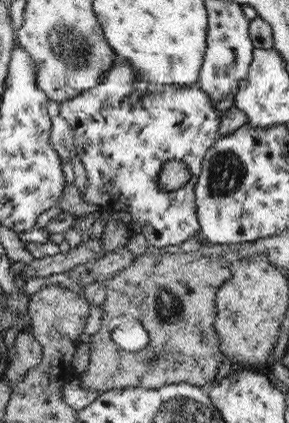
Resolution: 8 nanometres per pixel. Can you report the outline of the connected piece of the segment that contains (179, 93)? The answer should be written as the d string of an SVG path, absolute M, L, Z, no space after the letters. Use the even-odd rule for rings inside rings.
M121 65L114 67L108 73L105 82L100 84L94 89L85 91L80 97L65 101L61 106L61 114L68 119L68 121L74 126L76 132L76 145L79 151L79 155L88 171L89 183L86 191L82 192L84 195L83 200L88 204L97 205L100 207L100 211L108 212L128 212L132 215L132 223L140 224L142 230L142 236L144 236L148 241L150 246L157 248L165 248L172 245L181 245L182 242L186 242L188 238L200 233L200 225L197 217L197 209L195 205L195 187L198 182L198 176L200 175L200 165L202 163L202 158L204 157L205 151L208 151L212 145L217 141L219 125L221 122L222 113L216 110L216 103L213 103L211 99L207 96L207 92L203 91L203 88L199 87L198 83L192 83L191 85L168 85L162 83L150 83L145 81L145 79L140 79L139 73L137 73L136 68L128 67L128 65ZM170 159L180 159L188 165L192 177L190 181L176 189L176 191L162 191L158 189L158 173L162 169L162 165Z

